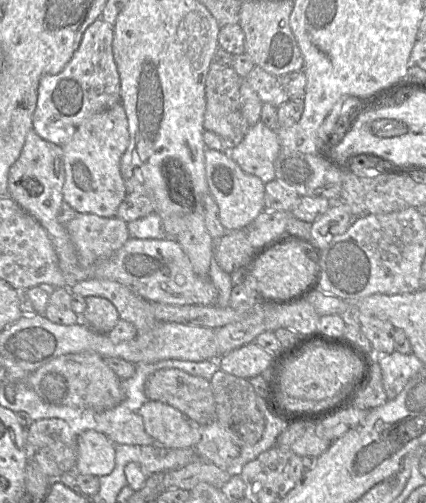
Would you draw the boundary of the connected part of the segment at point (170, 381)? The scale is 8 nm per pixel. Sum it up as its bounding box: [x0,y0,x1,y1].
[145,368,216,426]

